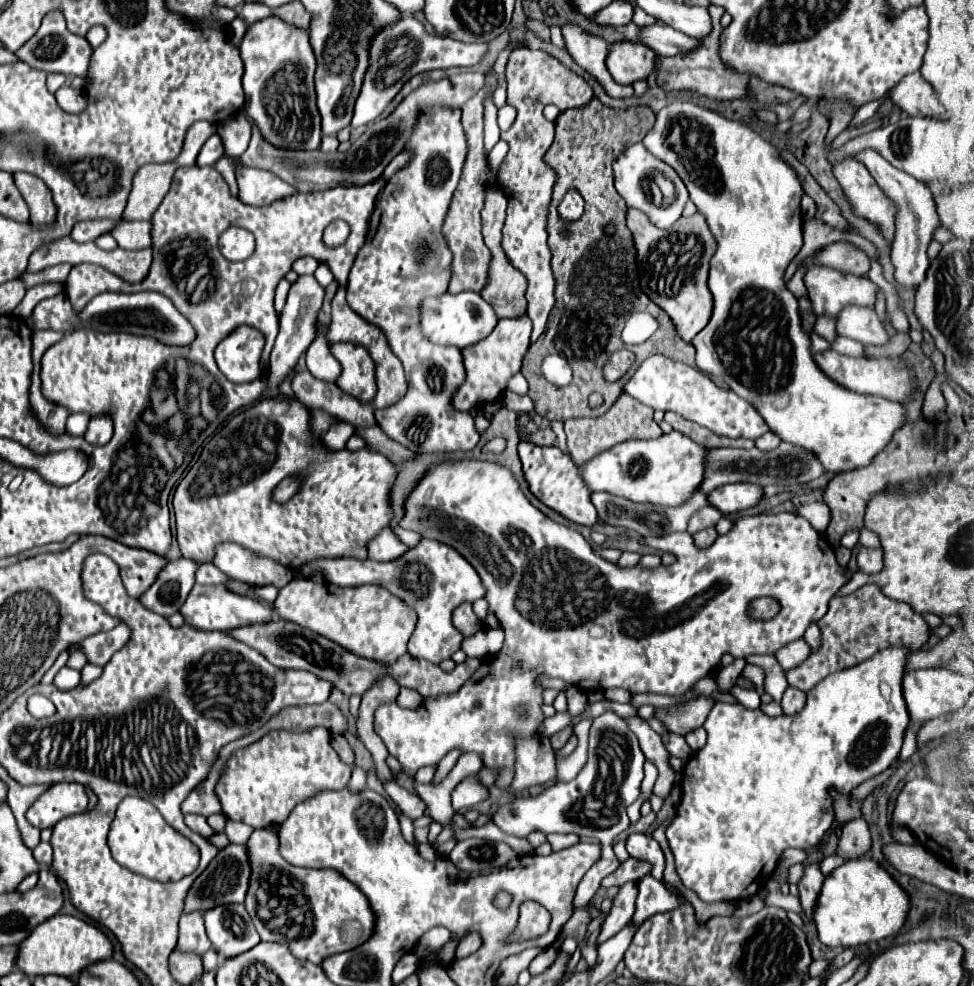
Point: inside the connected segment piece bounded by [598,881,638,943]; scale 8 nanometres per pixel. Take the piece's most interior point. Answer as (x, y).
(624, 904)

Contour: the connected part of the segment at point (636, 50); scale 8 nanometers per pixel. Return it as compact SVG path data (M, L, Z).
M614 43L610 47L606 67L616 83L632 85L634 81L650 77L654 69L654 51L642 43Z

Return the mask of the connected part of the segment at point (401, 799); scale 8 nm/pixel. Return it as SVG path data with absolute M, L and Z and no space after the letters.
M388 781L388 783L384 785L384 789L386 789L386 793L392 797L392 801L398 805L398 809L400 809L406 817L418 819L418 817L424 815L426 805L424 805L424 801L422 801L418 795L414 795L414 793L410 793L410 791L406 791L406 789L402 789L400 785L396 785L396 781Z

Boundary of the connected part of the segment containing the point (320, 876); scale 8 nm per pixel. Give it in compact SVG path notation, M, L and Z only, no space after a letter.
M258 829L248 839L252 879L246 911L262 941L286 945L298 959L320 965L322 959L362 945L374 929L368 899L336 869L308 869L286 863L278 853L278 833Z

